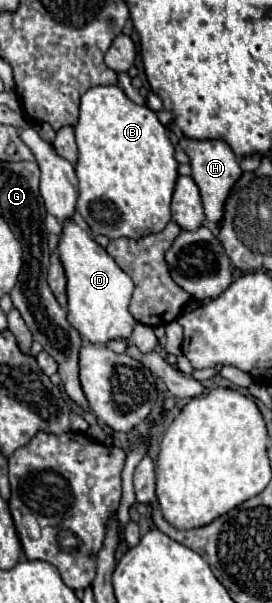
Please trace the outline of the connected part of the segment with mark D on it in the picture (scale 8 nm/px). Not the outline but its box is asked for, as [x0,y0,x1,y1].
[58,220,136,346]

